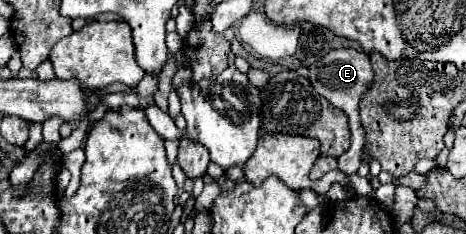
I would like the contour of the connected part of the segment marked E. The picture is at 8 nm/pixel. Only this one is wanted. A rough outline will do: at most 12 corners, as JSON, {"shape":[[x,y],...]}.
{"shape":[[331,50],[309,66],[311,86],[349,116],[339,170],[357,174],[365,146],[359,100],[373,82],[369,56]]}

